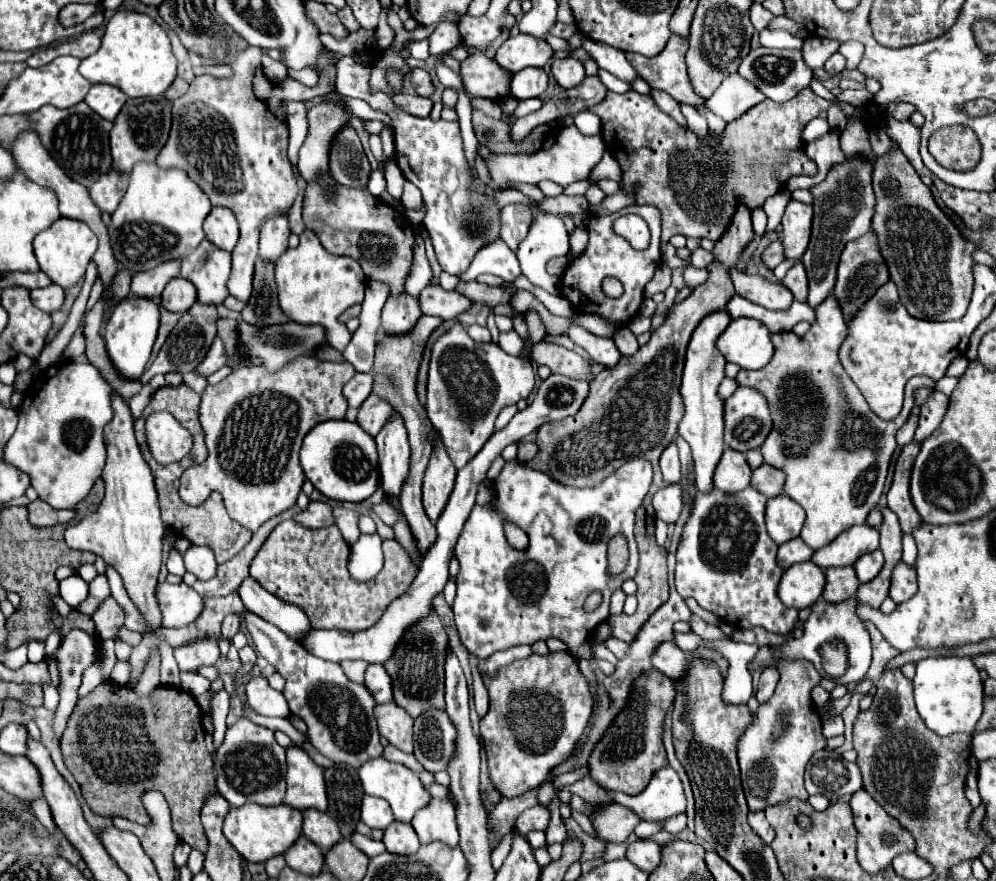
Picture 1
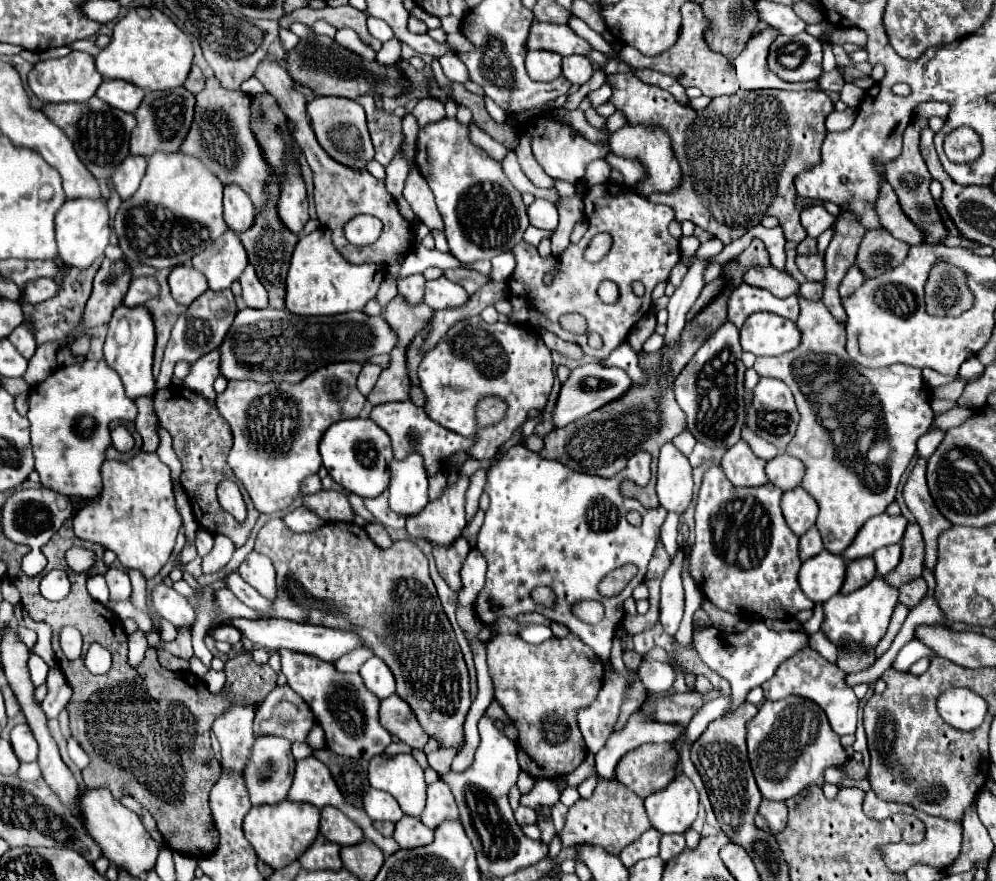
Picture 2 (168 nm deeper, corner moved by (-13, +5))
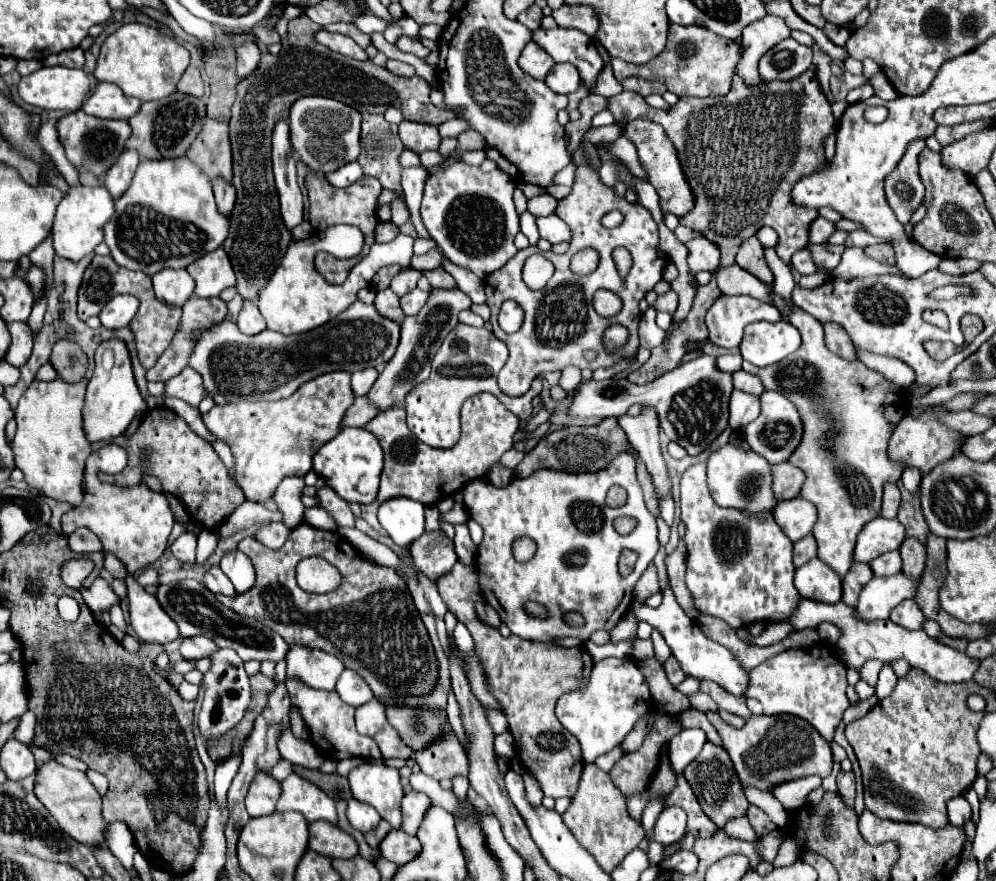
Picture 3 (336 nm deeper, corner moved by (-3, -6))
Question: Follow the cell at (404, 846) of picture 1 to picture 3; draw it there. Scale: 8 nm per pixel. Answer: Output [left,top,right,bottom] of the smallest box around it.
[380,830,422,864]

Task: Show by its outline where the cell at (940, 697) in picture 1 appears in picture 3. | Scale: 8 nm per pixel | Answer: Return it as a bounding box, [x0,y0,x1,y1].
[876,664,898,700]

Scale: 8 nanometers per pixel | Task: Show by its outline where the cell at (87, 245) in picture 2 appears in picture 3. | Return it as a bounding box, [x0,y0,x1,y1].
[52,186,114,262]

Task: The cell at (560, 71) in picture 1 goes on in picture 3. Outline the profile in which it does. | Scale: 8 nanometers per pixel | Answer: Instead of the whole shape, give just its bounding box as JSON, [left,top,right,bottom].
[546,64,580,94]

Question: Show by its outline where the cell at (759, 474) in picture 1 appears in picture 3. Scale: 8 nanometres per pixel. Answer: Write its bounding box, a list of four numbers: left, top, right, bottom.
[772,462,804,502]

